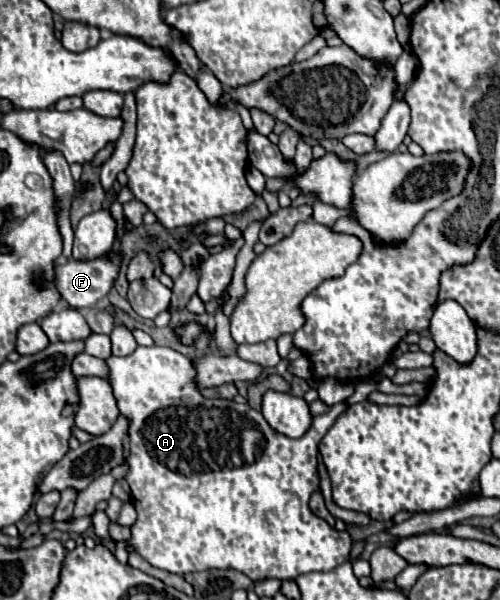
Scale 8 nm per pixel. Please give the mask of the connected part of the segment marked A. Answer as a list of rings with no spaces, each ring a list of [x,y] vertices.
[[[138,346],[128,356],[108,356],[106,366],[118,410],[130,418],[126,482],[130,484],[132,504],[138,512],[130,528],[130,540],[116,542],[114,556],[120,562],[122,550],[132,548],[146,562],[166,572],[188,574],[208,568],[234,568],[254,582],[264,578],[296,580],[300,574],[328,572],[342,562],[350,562],[350,534],[346,530],[336,532],[308,508],[308,500],[318,488],[318,442],[346,408],[344,402],[314,416],[310,430],[292,440],[284,434],[276,434],[276,430],[264,422],[262,414],[248,404],[204,398],[194,386],[190,360],[172,348]]]

